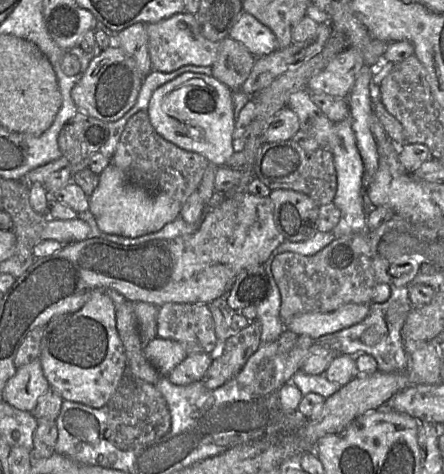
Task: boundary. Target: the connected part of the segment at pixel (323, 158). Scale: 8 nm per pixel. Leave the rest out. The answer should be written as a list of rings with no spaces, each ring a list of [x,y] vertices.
[[[292,139],[264,143],[255,161],[255,177],[271,191],[291,189],[309,196],[318,206],[333,202],[337,189],[333,154],[326,149],[305,151]]]

